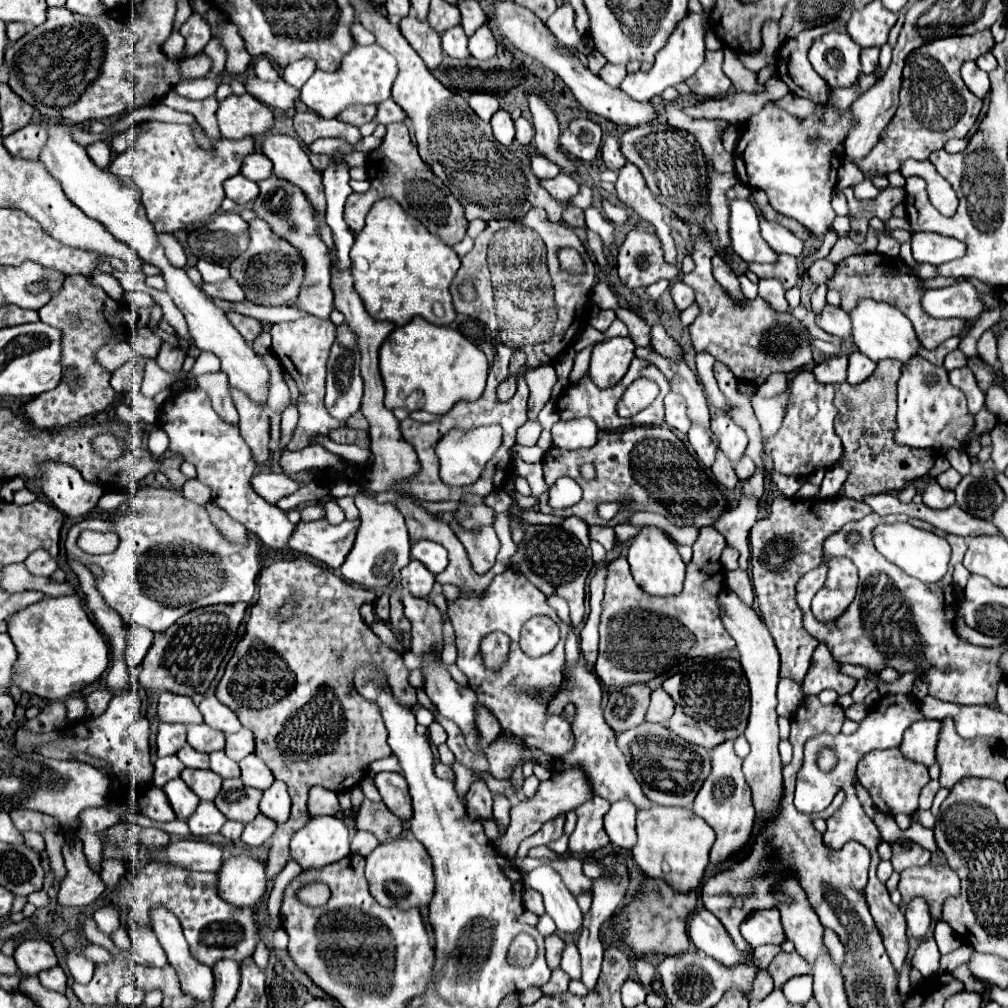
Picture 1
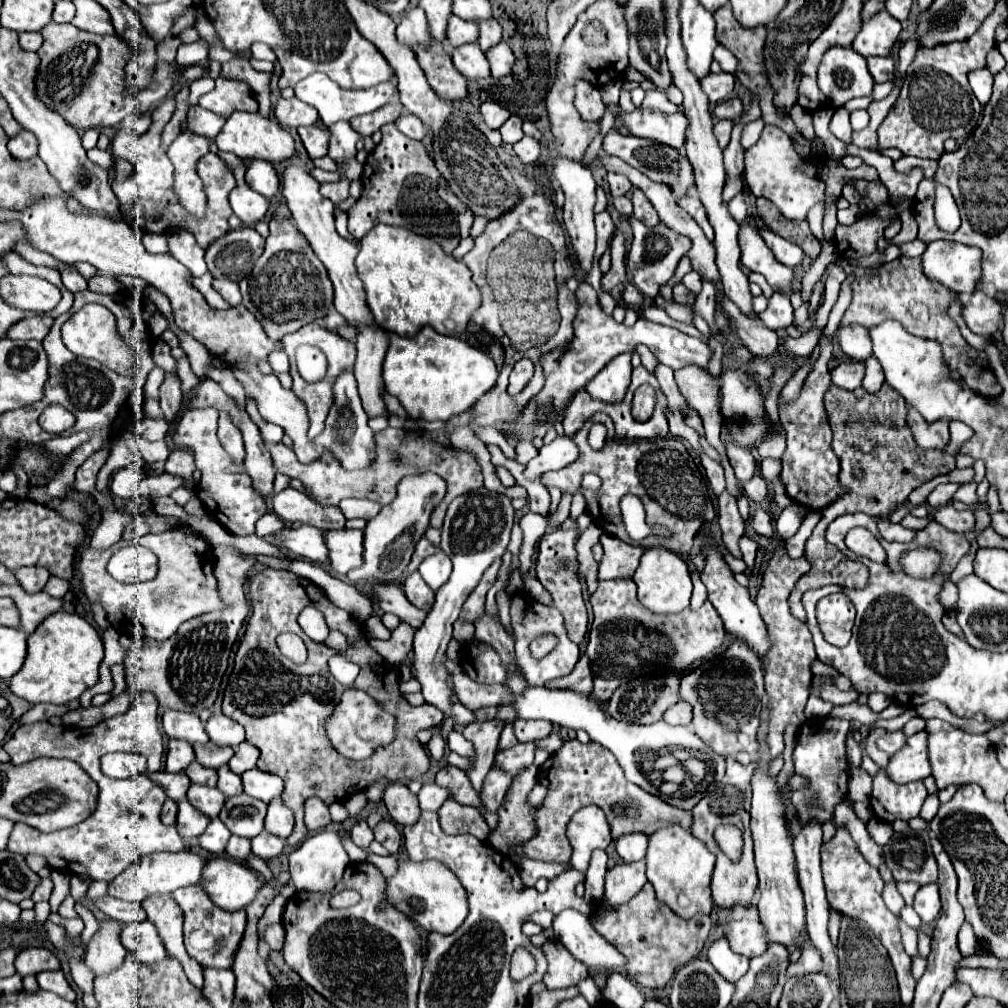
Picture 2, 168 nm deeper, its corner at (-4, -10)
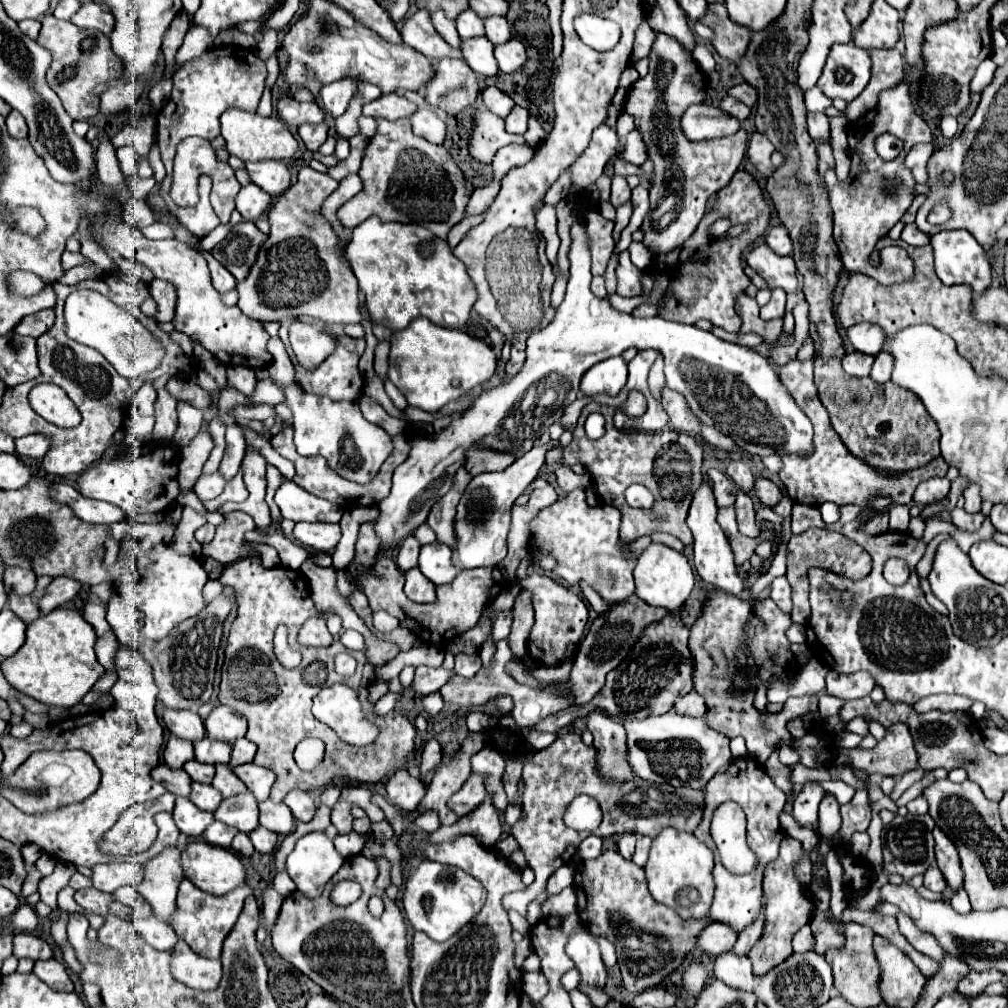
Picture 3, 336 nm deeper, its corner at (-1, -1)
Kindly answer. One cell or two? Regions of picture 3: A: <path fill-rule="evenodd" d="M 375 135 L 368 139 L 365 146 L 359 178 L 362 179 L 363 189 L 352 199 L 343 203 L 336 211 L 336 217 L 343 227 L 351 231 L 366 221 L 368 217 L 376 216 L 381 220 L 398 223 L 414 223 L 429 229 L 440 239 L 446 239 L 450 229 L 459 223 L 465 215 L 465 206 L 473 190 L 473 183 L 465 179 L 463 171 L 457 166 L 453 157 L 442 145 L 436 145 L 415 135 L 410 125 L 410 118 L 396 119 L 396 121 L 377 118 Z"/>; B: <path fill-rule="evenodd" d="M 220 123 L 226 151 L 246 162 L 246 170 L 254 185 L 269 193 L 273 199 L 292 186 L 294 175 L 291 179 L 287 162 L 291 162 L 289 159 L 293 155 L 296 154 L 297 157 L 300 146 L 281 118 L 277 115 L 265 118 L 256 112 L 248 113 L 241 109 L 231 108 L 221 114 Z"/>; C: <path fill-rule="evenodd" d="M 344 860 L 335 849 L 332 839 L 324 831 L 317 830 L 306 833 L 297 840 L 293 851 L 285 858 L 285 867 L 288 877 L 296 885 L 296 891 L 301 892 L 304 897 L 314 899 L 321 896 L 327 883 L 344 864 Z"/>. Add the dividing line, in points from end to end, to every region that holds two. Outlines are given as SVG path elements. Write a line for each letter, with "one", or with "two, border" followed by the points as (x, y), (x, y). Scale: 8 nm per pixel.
A: one
B: two, border (246, 162), (261, 159), (282, 160), (286, 162)
C: one

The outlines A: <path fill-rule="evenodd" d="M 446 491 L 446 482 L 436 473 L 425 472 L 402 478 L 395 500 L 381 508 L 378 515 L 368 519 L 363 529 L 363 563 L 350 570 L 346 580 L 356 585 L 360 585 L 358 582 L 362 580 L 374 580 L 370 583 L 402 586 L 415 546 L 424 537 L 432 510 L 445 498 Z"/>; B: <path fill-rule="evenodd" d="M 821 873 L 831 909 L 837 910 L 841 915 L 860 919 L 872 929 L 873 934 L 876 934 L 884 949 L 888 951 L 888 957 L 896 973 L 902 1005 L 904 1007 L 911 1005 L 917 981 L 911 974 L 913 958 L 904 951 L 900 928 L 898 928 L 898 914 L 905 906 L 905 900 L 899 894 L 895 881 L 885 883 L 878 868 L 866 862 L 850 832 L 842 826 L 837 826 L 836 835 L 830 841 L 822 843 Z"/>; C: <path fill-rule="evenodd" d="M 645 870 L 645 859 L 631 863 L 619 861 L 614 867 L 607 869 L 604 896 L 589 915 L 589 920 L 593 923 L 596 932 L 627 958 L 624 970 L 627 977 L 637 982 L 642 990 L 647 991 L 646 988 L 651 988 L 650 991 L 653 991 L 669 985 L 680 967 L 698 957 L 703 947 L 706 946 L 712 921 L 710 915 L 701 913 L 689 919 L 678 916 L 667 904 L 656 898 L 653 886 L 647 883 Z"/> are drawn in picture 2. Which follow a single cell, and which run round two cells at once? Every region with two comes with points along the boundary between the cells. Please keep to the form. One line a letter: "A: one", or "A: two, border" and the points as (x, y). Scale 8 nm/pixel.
A: one
B: two, border (885, 883), (880, 894), (882, 901), (897, 916)
C: two, border (647, 883), (623, 905), (599, 916), (592, 922)

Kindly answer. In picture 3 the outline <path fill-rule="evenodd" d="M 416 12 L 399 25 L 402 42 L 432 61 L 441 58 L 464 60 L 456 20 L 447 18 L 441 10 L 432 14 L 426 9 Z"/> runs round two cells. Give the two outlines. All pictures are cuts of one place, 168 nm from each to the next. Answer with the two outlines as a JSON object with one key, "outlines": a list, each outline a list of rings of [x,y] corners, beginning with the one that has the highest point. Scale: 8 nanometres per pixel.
{"outlines":[[[[419,9],[410,19],[399,25],[402,42],[430,60],[453,58],[464,60],[460,48],[447,44],[432,25],[432,19],[426,9]]],[[[439,10],[430,14],[432,25],[435,27],[439,36],[446,41],[447,44],[454,48],[460,48],[462,40],[457,31],[456,20],[451,20],[445,16],[445,12]]]]}

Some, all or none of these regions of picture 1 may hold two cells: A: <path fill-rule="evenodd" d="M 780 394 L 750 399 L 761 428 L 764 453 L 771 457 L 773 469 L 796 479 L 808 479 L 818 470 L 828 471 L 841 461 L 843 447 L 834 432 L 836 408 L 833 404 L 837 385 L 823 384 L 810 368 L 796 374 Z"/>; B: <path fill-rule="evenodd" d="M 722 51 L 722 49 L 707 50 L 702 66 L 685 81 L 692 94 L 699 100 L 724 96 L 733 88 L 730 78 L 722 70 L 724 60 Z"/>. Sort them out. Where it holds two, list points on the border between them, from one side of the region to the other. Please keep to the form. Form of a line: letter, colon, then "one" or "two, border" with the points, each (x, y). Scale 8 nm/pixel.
A: two, border (791, 383), (789, 400), (783, 419), (776, 432), (764, 441)
B: one

